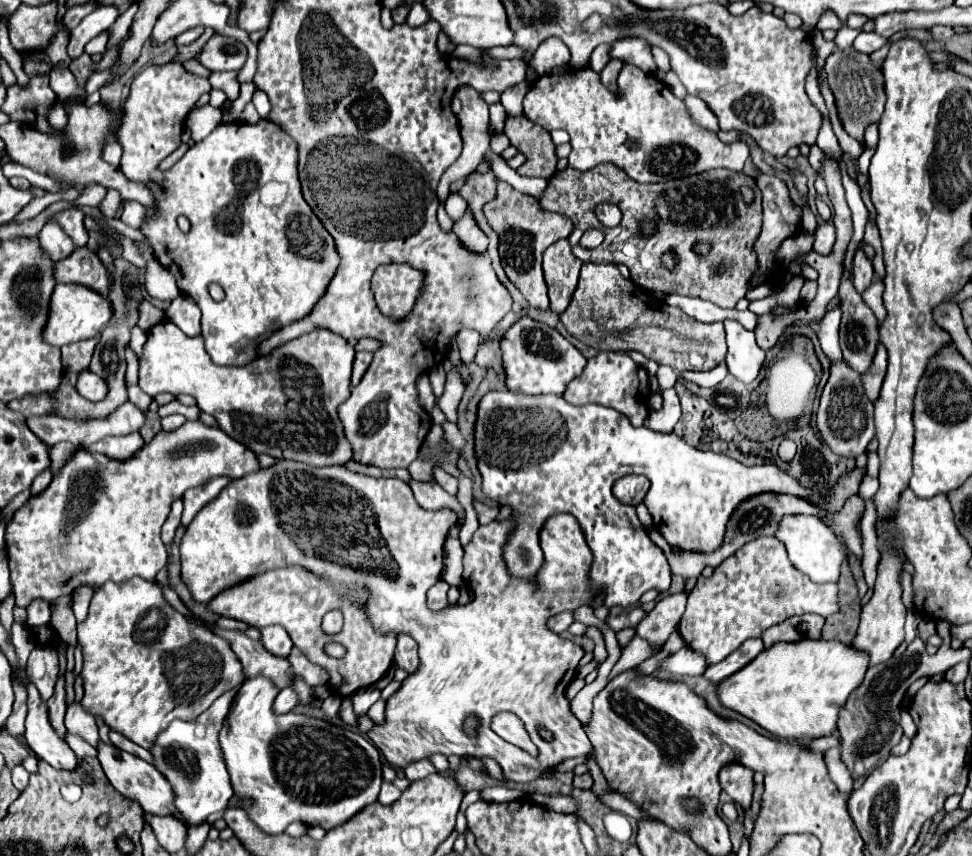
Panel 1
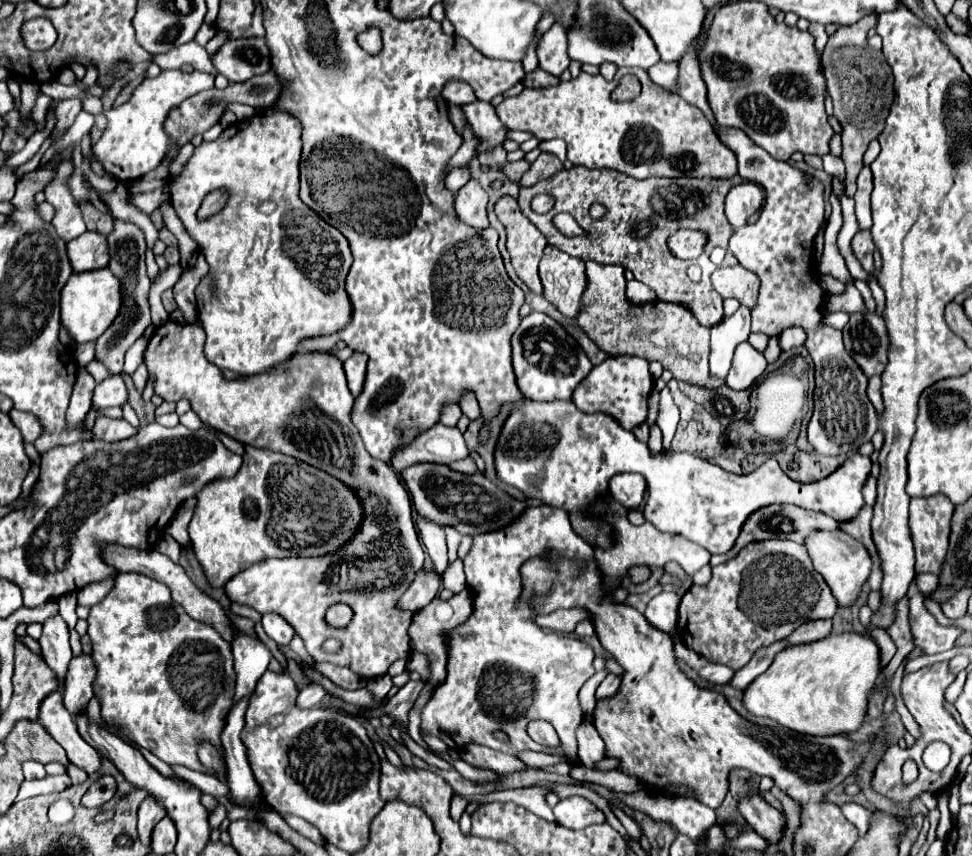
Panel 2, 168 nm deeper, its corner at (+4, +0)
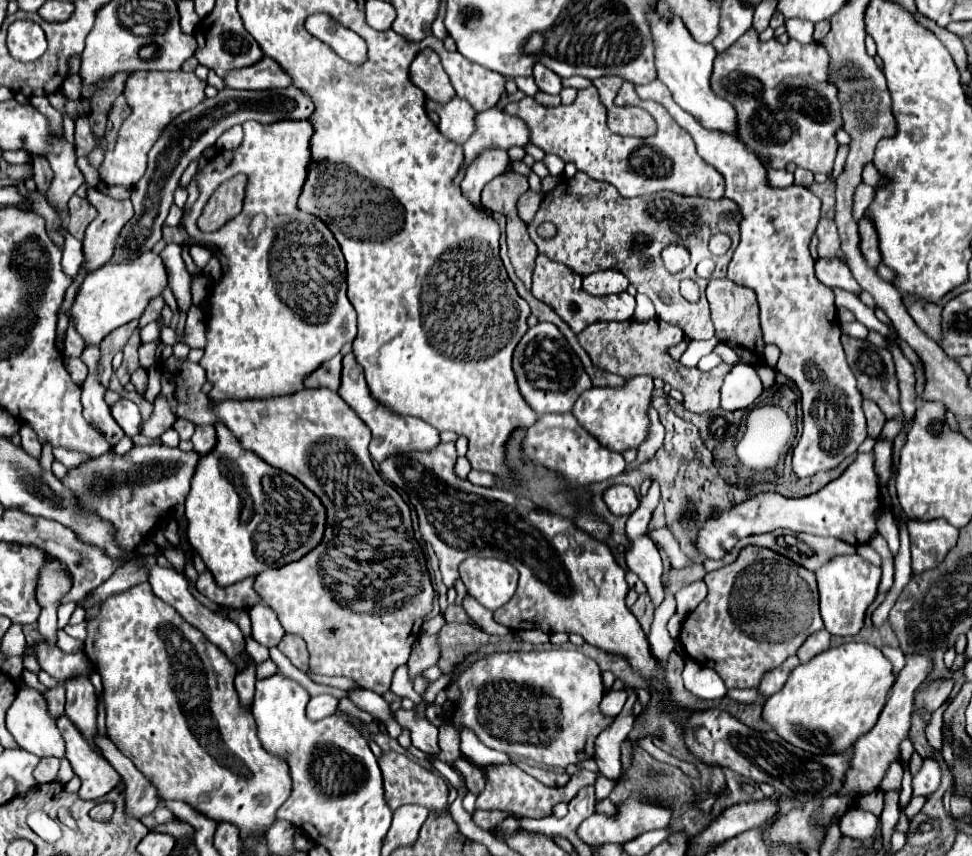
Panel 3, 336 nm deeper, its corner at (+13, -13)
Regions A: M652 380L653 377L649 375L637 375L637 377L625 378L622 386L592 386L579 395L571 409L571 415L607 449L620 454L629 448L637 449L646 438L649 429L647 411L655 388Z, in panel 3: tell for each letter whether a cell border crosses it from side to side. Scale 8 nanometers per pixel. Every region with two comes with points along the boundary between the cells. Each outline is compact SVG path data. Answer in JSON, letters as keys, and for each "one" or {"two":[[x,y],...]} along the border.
{"A":"one"}

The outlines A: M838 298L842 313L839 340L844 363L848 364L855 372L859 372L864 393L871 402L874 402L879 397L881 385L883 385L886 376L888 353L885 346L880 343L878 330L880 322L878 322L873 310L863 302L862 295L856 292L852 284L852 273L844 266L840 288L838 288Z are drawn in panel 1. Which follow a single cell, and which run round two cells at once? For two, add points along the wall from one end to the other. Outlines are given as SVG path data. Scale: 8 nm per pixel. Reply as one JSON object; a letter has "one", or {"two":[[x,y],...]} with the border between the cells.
{"A":{"two":[[879,342],[870,364],[860,375]]}}

